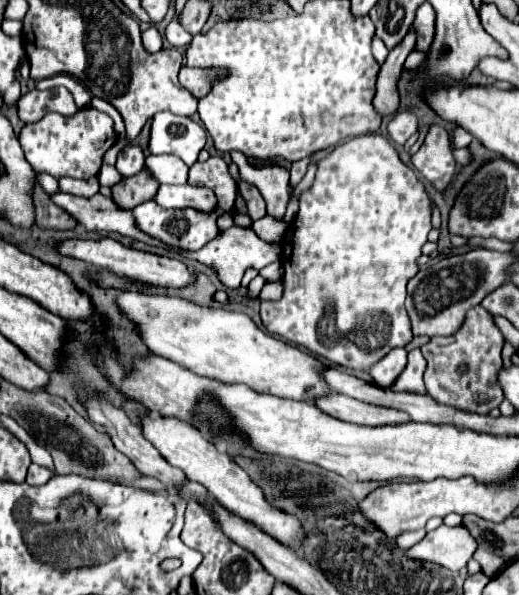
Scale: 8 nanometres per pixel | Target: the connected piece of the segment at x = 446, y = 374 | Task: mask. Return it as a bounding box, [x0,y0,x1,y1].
[421,305,503,415]

